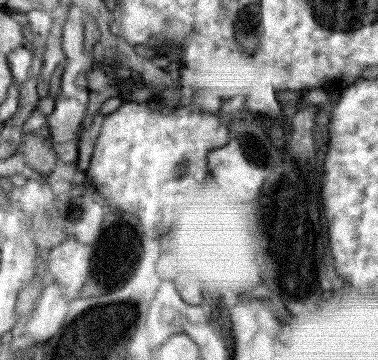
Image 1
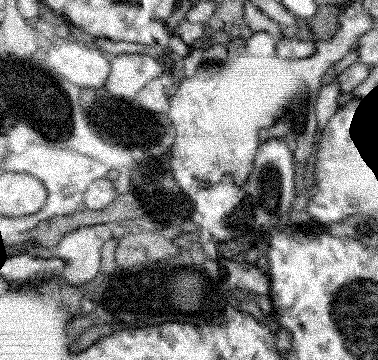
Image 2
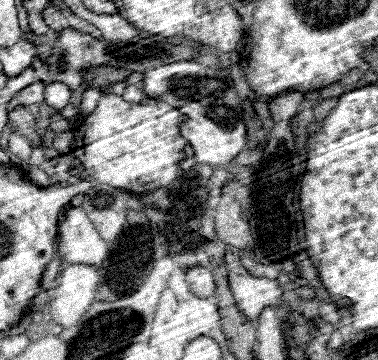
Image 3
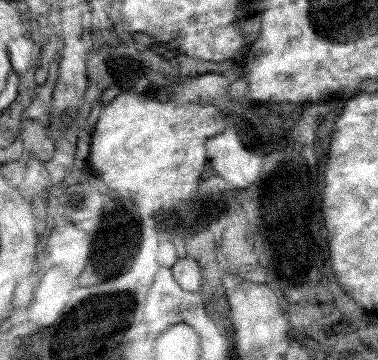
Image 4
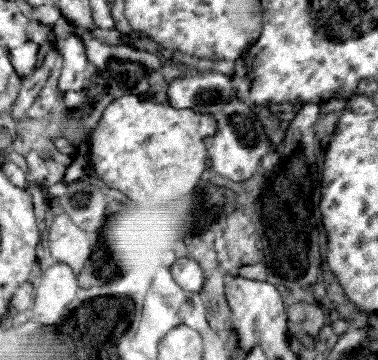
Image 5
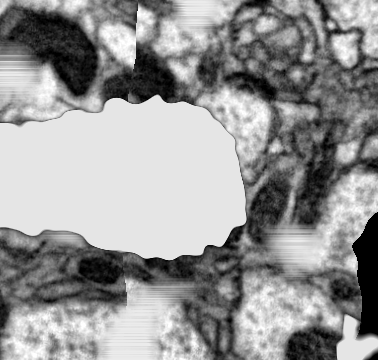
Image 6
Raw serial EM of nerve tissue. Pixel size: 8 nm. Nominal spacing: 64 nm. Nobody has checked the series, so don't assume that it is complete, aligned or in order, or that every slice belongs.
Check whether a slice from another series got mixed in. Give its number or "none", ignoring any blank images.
none

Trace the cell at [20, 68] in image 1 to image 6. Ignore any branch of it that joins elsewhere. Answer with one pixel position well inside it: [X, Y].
[342, 48]

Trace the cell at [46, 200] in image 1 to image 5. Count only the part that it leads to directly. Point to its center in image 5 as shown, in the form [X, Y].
[37, 173]

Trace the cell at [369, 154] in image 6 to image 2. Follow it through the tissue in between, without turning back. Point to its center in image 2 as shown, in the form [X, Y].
[348, 81]

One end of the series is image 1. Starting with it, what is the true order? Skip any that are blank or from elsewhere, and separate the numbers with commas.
1, 4, 5, 2, 3, 6

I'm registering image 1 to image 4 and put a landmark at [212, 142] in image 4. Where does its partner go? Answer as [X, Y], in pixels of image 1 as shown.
[214, 154]

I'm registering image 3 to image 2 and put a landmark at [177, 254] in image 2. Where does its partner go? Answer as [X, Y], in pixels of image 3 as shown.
[237, 191]

